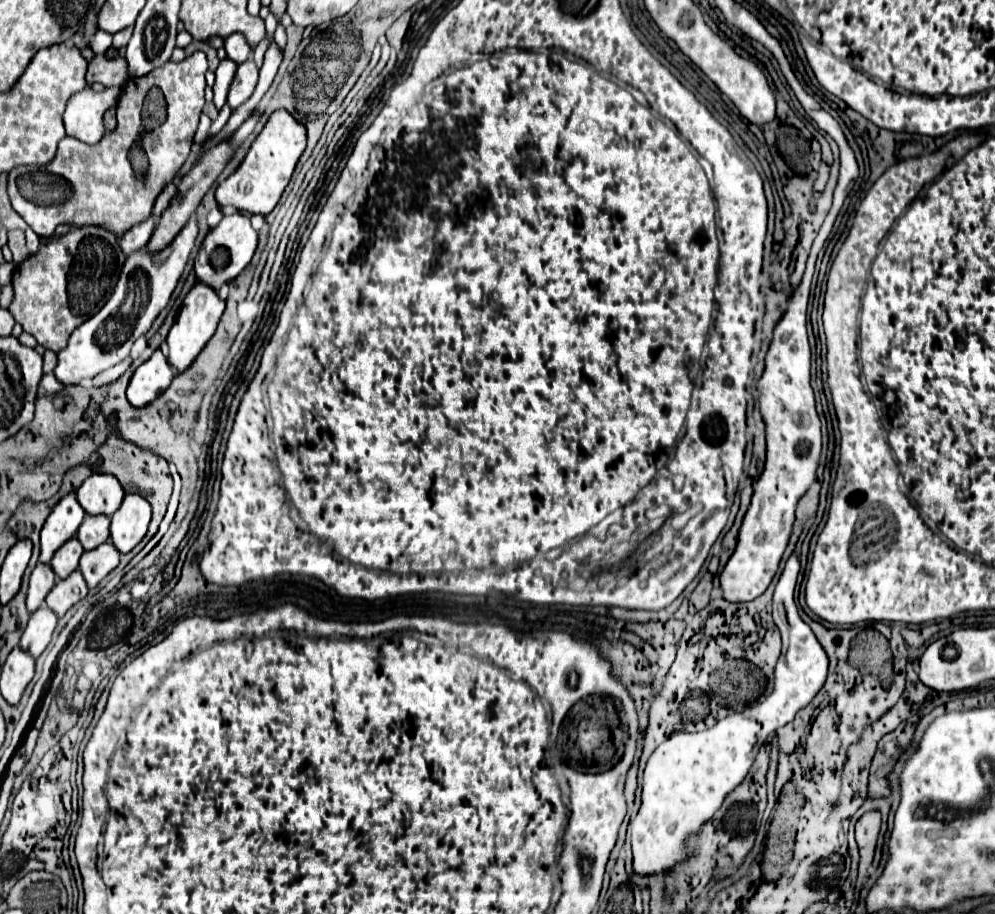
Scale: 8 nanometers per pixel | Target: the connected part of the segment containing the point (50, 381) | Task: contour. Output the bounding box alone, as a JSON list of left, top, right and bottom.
[40,374,64,394]

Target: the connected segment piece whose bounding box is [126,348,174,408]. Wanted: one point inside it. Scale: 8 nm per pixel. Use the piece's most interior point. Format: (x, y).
(153, 377)

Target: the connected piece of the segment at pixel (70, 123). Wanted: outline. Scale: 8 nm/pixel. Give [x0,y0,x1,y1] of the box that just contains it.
[64,88,120,144]

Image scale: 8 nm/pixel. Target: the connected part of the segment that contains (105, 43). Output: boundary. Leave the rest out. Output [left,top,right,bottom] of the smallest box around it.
[90,30,112,54]

